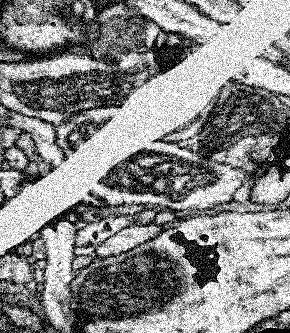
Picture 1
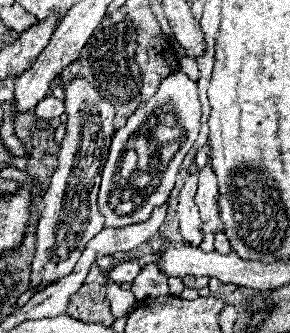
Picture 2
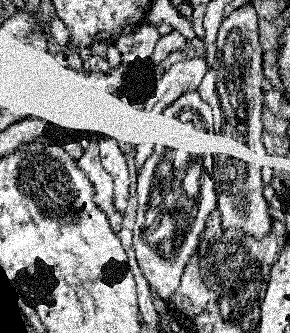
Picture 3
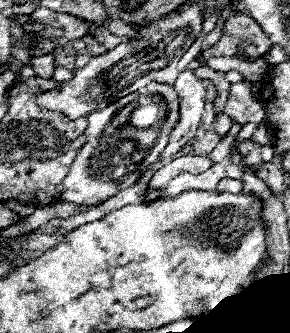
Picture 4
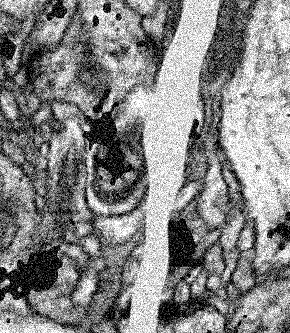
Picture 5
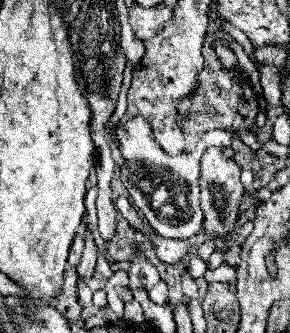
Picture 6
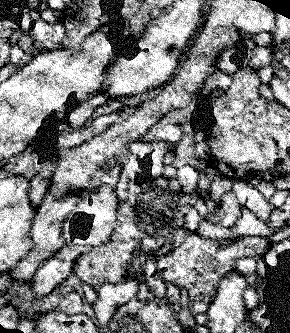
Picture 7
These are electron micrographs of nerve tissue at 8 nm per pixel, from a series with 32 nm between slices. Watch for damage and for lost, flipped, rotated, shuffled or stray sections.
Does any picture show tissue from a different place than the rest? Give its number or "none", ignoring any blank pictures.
7

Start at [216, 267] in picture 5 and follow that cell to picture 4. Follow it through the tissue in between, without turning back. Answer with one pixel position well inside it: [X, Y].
[252, 150]

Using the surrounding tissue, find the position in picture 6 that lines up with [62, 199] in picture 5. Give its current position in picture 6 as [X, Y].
[226, 225]

